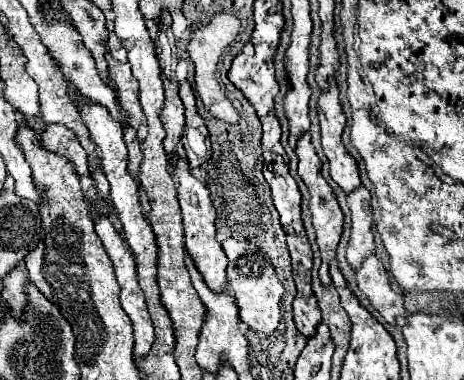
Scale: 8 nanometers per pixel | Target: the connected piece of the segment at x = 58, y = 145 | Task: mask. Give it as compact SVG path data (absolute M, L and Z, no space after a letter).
M47 125L47 129L41 135L41 143L49 151L55 151L57 155L63 155L67 161L71 161L77 175L91 175L85 149L75 139L73 131L69 131L67 127L63 127L63 125Z

